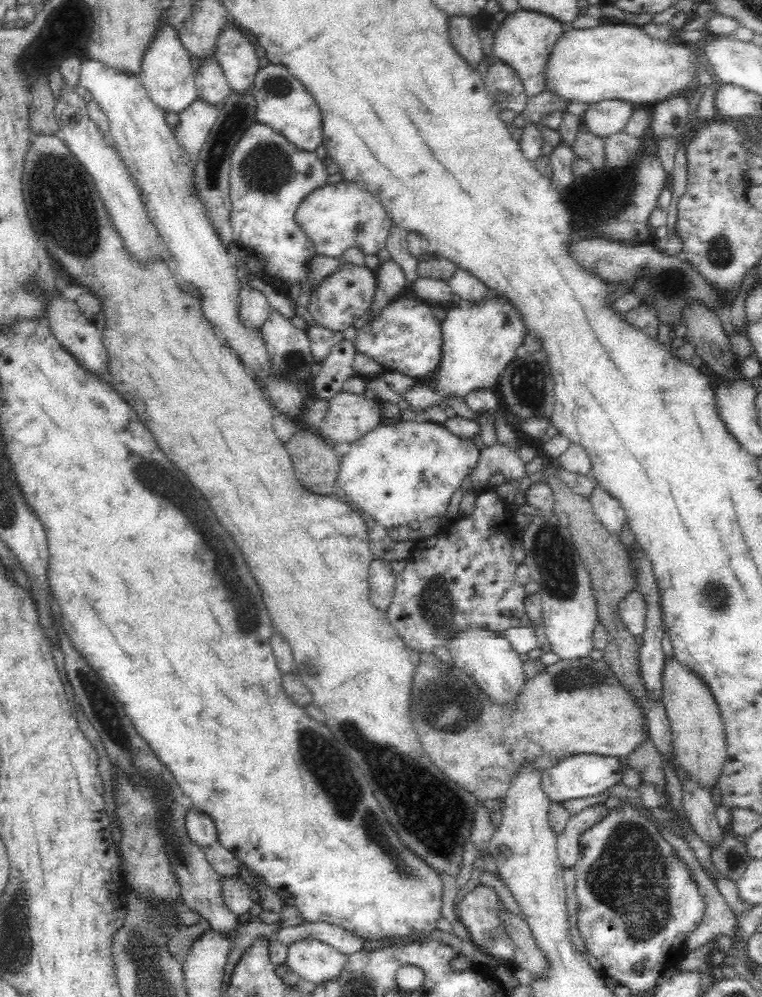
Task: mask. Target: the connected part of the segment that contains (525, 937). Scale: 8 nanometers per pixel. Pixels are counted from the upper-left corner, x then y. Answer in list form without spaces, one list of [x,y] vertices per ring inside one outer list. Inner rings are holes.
[[[509,911],[502,912],[502,918],[514,943],[516,968],[530,972],[533,980],[546,978],[549,962],[543,950],[536,944],[531,928],[525,920],[513,916]]]

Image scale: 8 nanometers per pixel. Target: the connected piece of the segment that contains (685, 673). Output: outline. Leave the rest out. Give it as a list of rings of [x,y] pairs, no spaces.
[[[673,654],[664,658],[664,668],[662,668],[662,688],[664,710],[670,719],[673,756],[675,756],[675,766],[677,770],[683,770],[690,778],[711,789],[718,782],[718,776],[722,772],[724,760],[726,760],[726,733],[718,703],[708,688],[708,685],[689,666],[684,666]]]

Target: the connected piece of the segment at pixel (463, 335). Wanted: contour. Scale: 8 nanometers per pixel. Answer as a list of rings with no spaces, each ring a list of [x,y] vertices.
[[[489,294],[481,303],[470,308],[452,305],[440,313],[442,331],[442,352],[437,370],[426,379],[417,382],[407,392],[402,393],[412,411],[424,416],[427,408],[444,410],[448,400],[465,400],[470,392],[491,389],[499,383],[502,372],[517,356],[520,344],[526,334],[524,323],[518,311],[506,299]]]

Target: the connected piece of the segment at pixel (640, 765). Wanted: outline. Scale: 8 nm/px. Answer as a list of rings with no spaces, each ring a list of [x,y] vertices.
[[[650,736],[623,761],[638,772],[641,780],[651,782],[658,790],[665,792],[664,761]]]

